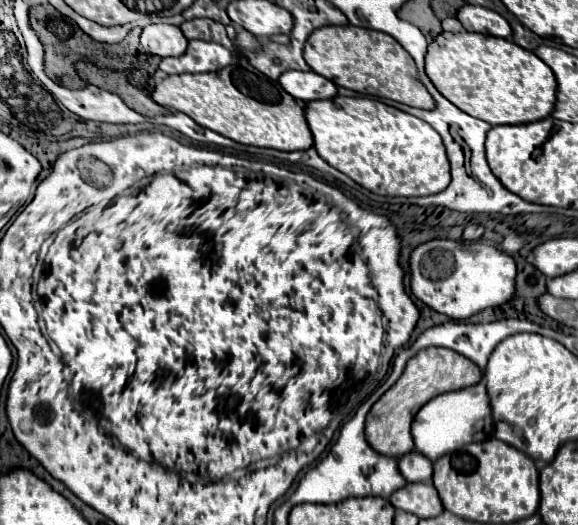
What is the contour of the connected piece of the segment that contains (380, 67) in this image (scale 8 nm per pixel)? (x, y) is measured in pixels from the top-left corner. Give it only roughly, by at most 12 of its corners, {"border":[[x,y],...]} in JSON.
{"border":[[352,24],[310,34],[312,70],[366,96],[436,106],[412,56]]}

